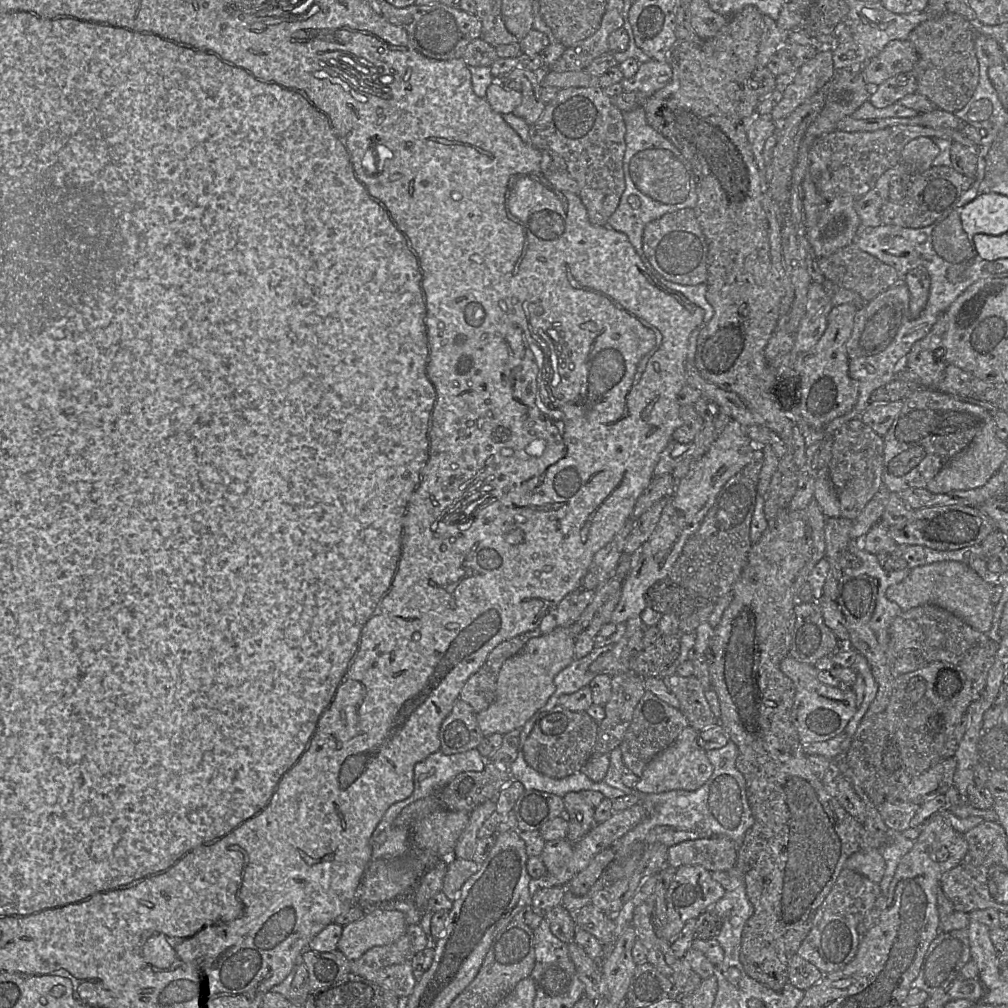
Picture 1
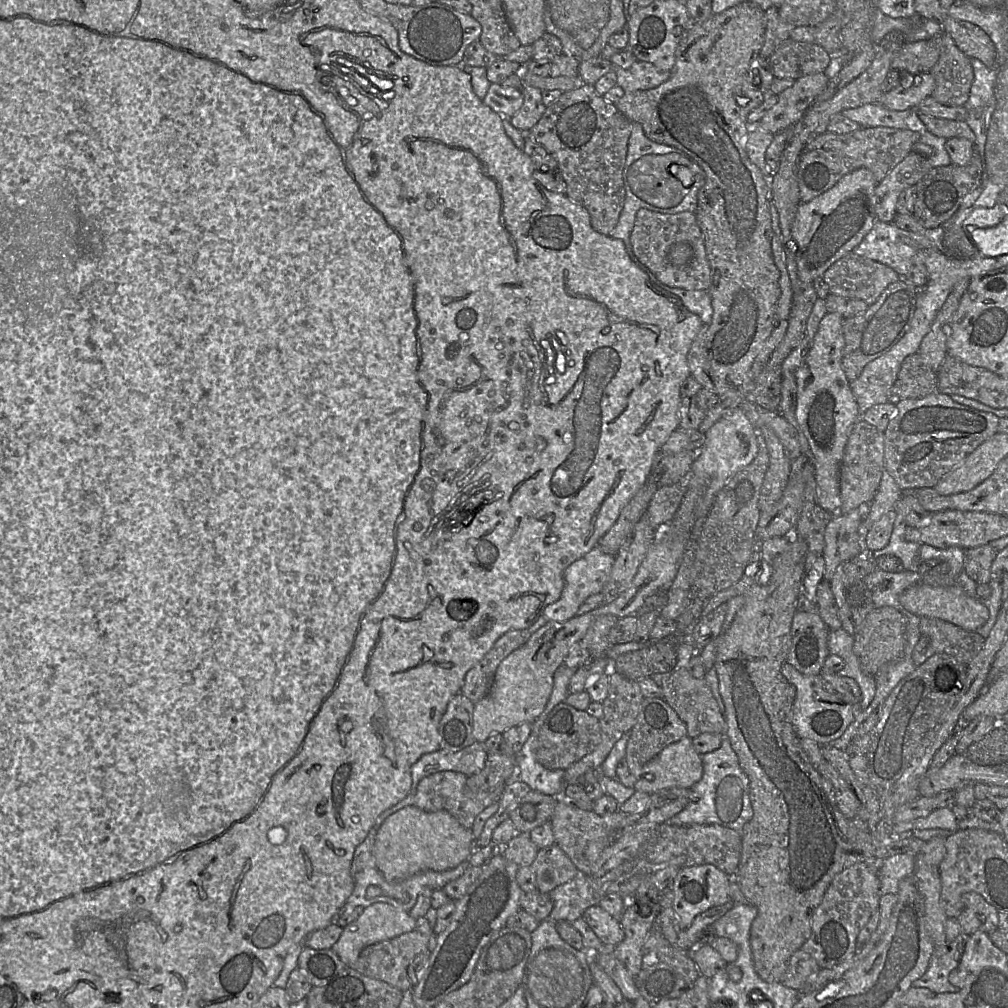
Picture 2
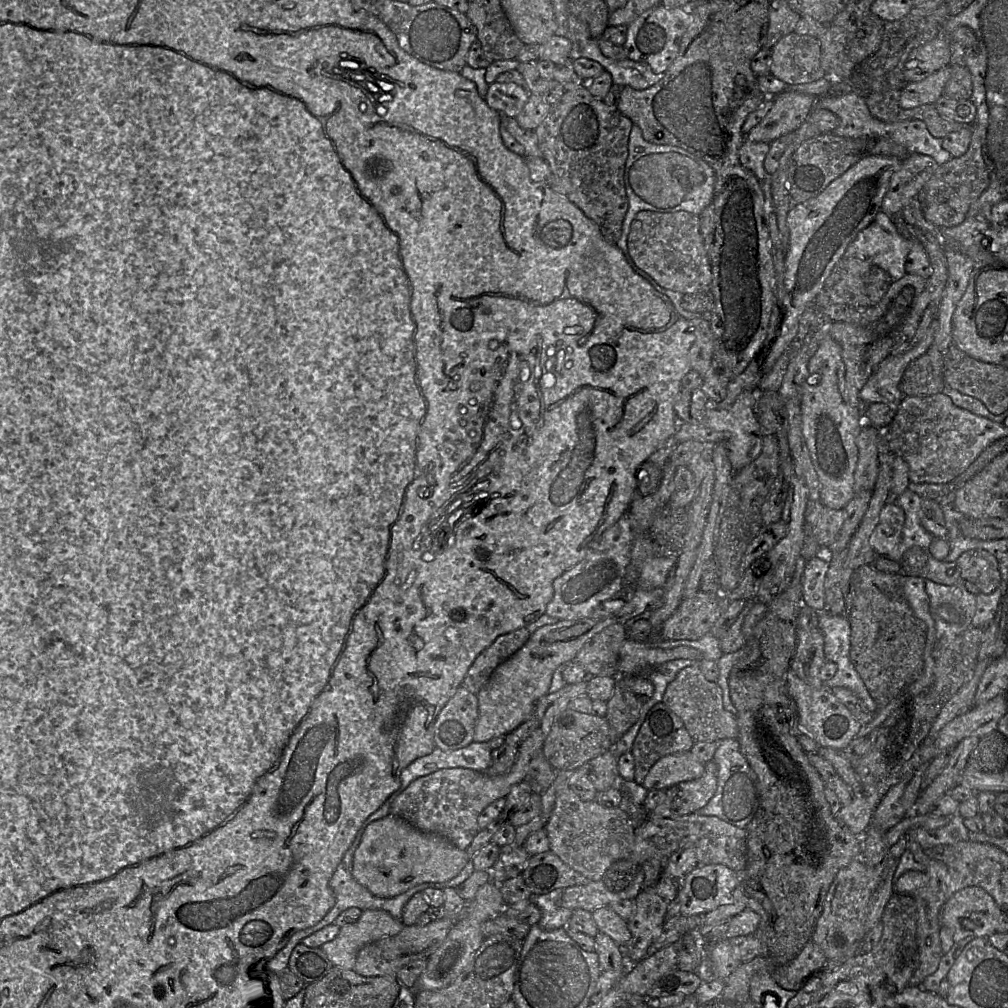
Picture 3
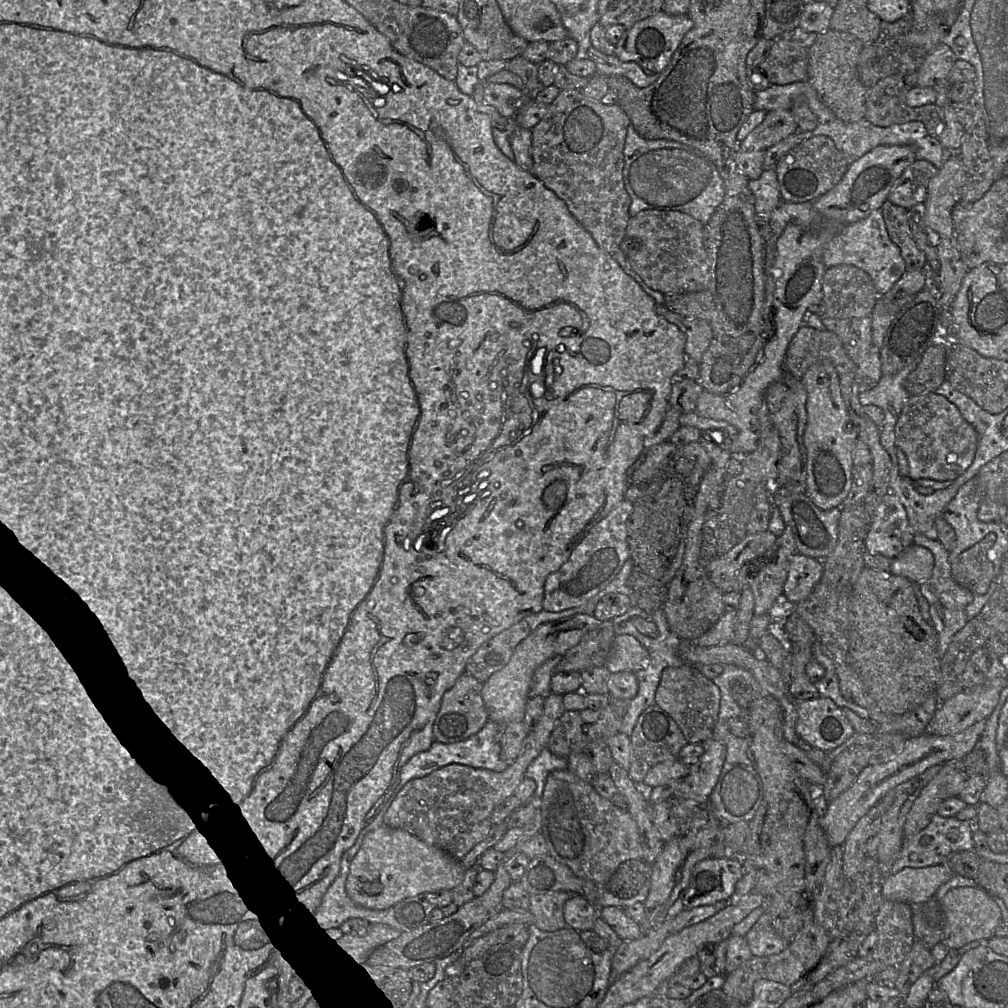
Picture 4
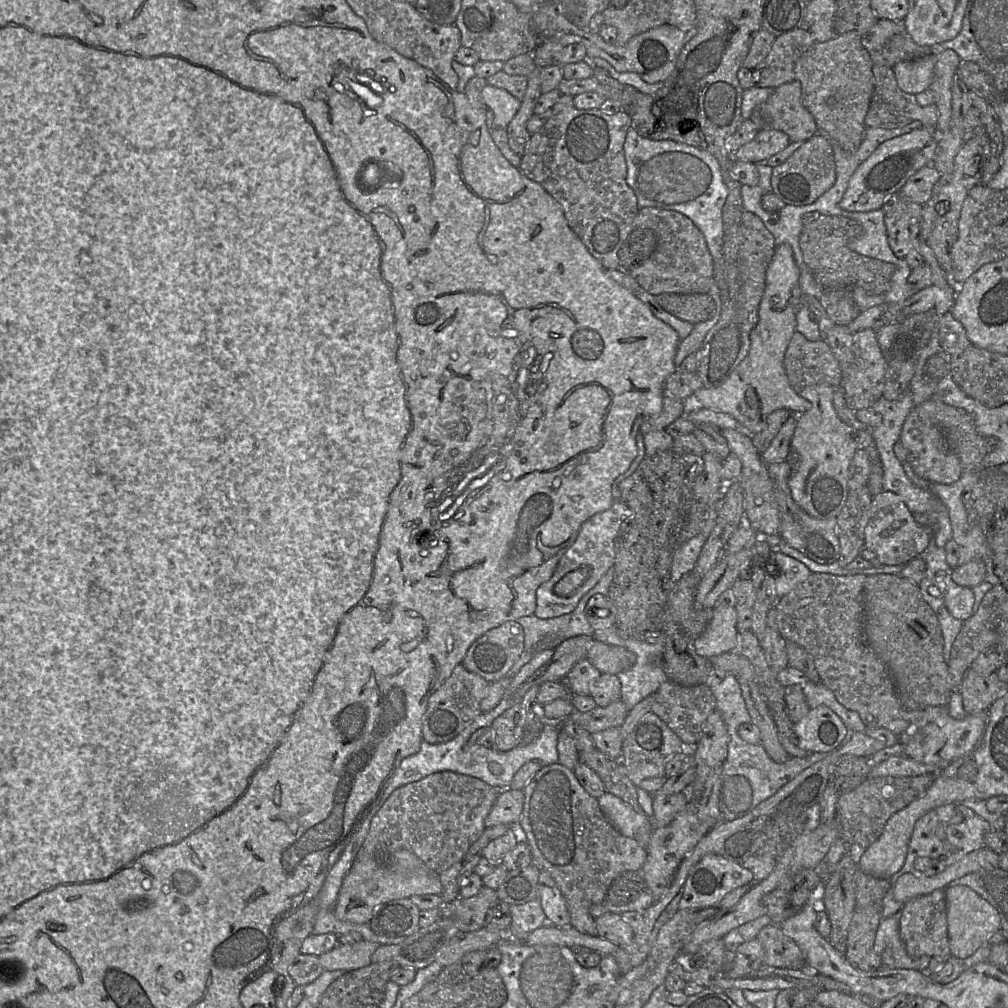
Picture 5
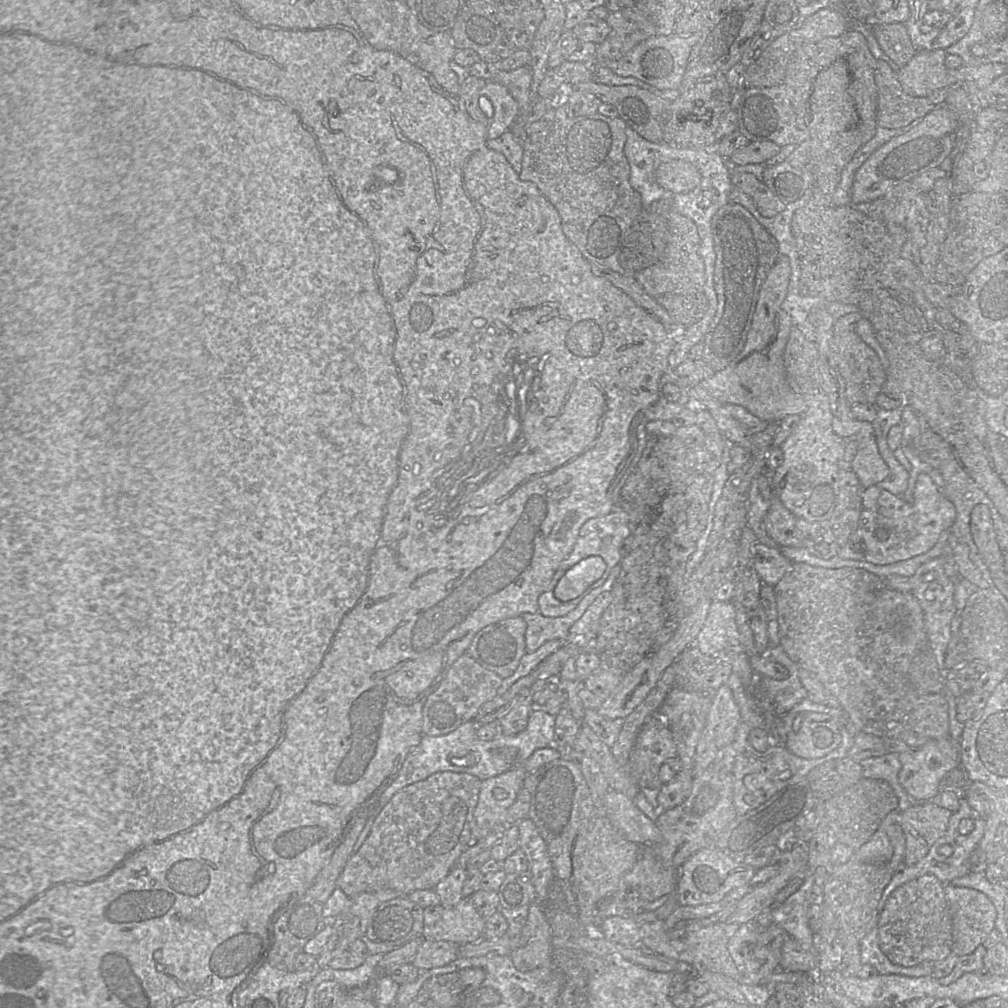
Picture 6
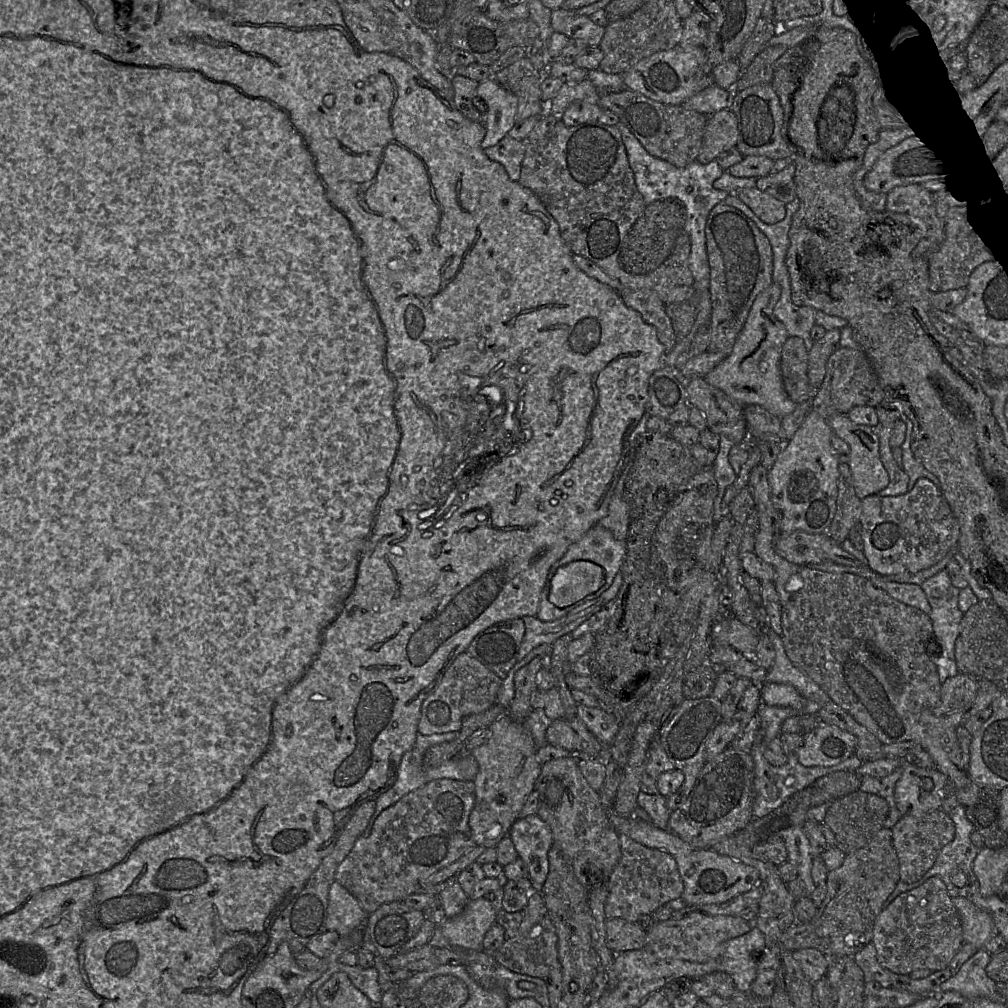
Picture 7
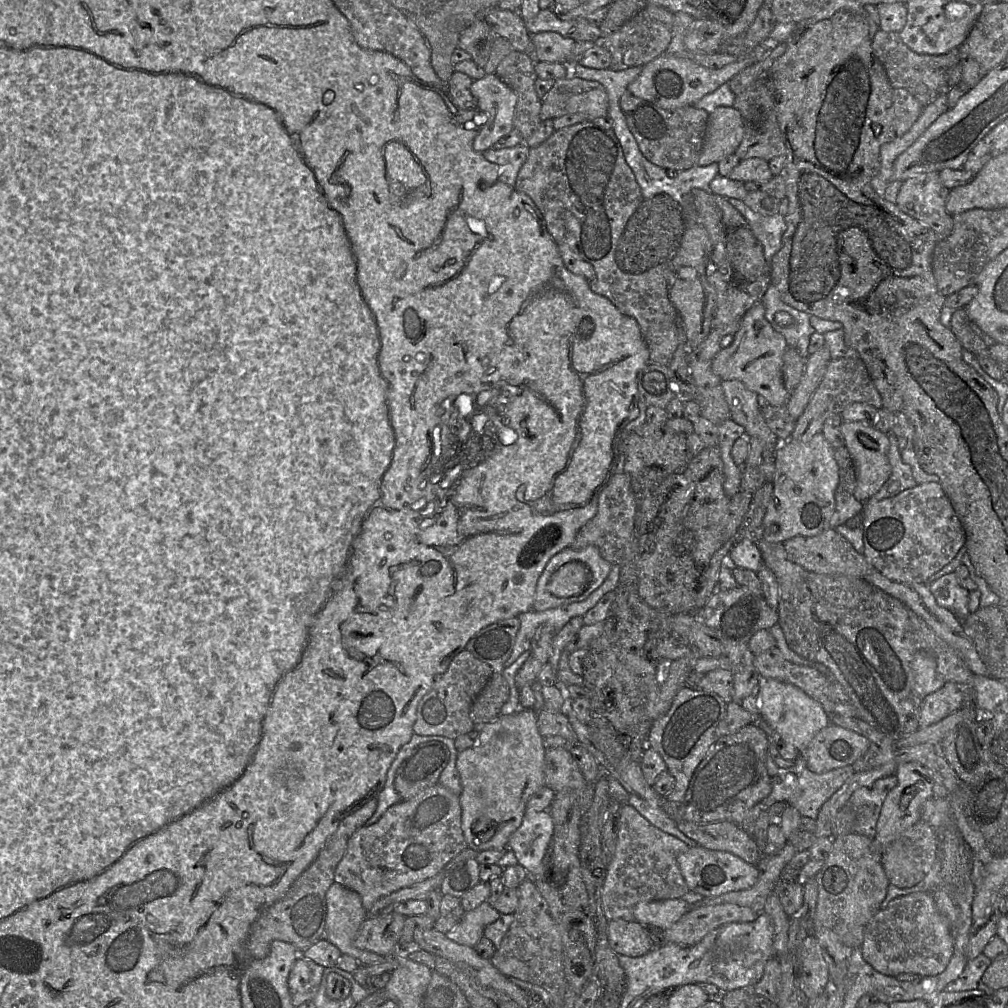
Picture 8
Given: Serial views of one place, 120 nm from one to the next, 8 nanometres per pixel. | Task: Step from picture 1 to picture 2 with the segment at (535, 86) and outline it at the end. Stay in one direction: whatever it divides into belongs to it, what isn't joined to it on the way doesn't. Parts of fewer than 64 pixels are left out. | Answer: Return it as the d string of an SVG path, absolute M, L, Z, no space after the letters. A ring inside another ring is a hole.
M523 85L522 94L523 104L518 112L510 118L510 123L523 133L529 133L541 119L546 106L542 102L539 88Z

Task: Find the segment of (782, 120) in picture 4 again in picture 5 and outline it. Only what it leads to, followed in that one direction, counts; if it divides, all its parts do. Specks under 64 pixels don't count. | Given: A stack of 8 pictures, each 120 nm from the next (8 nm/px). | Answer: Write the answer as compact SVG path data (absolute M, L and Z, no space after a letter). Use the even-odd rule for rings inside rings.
M760 130L755 138L734 152L734 159L742 162L767 162L771 156L791 143L788 135L779 130Z

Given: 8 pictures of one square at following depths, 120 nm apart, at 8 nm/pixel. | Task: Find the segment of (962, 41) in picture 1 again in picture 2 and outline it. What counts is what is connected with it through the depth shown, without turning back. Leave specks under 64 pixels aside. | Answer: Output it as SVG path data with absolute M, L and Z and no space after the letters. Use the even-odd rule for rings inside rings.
M944 31L930 40L939 49L939 59L930 71L935 80L931 97L944 106L964 106L974 80L971 59Z

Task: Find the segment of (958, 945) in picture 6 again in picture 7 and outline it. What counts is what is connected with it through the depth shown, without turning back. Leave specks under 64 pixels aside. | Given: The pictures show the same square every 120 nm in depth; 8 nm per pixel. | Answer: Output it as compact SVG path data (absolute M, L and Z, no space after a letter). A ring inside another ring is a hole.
M955 897L952 901L961 920L964 942L983 949L987 941L996 934L991 915L968 898Z

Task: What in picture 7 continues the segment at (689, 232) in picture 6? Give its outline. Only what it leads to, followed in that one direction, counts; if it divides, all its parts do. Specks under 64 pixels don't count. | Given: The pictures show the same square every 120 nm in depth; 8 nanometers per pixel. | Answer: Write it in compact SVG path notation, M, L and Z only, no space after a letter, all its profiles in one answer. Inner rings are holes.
M683 231L665 261L648 273L654 290L665 304L692 300L694 297L694 277L689 269L690 253L691 241Z

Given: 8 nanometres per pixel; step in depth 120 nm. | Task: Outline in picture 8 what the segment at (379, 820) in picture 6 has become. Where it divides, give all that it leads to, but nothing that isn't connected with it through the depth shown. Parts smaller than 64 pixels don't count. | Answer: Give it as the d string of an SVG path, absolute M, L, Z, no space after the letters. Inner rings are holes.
M436 784L411 799L390 806L377 822L356 830L348 840L346 852L336 867L334 882L356 892L364 909L368 911L380 898L437 875L467 847L462 831L460 796Z

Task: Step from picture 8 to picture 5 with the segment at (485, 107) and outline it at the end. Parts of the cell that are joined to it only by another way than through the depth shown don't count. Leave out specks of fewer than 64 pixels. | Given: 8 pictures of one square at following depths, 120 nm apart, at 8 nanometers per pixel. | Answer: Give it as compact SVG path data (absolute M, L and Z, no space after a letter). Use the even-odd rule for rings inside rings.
M487 84L481 91L482 102L493 112L493 127L504 129L513 119L521 101L502 88Z

